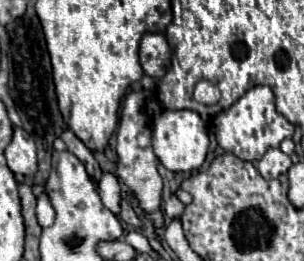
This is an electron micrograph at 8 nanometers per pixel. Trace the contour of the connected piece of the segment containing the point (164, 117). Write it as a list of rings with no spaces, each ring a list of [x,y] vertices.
[[[162,111],[154,119],[154,131],[152,131],[152,147],[160,163],[174,173],[186,173],[200,169],[206,161],[206,153],[210,147],[208,129],[202,117],[194,111]]]

